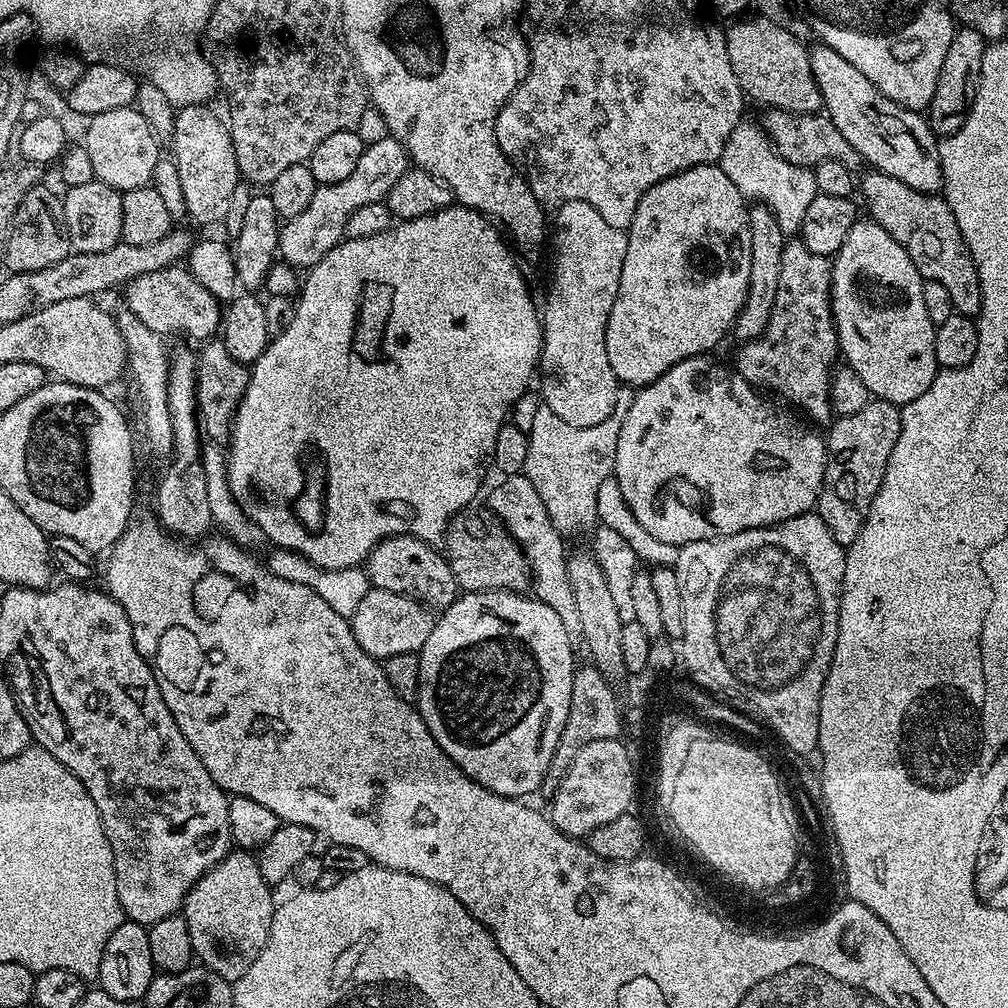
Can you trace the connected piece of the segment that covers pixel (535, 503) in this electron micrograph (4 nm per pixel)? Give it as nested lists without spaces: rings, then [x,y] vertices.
[[[517,472],[500,481],[490,494],[491,513],[507,528],[508,532],[517,540],[519,546],[523,549],[524,555],[528,558],[533,573],[533,593],[535,599],[550,606],[558,618],[562,621],[562,626],[566,629],[567,638],[569,638],[574,648],[579,647],[582,642],[582,622],[579,619],[578,606],[575,604],[574,592],[570,587],[568,570],[568,550],[565,550],[565,539],[553,527],[552,520],[548,516],[548,510],[542,497],[536,491],[536,488],[523,472]]]

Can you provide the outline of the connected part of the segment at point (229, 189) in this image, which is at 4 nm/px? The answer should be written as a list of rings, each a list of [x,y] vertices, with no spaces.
[[[202,104],[183,105],[176,113],[172,141],[187,215],[200,224],[214,224],[231,213],[232,193],[240,181],[231,127],[221,115],[219,117],[210,109]]]

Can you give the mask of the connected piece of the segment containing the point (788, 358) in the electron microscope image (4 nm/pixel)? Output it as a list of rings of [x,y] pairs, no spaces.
[[[799,238],[789,239],[782,250],[782,274],[778,274],[778,294],[774,294],[770,322],[759,336],[743,341],[739,347],[734,368],[746,383],[785,396],[780,398],[804,411],[813,425],[831,425],[832,377],[840,352],[832,316],[832,260],[811,252]]]

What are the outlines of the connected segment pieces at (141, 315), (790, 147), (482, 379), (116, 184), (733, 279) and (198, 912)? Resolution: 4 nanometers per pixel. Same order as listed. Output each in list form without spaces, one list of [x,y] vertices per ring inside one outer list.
[[[184,266],[142,274],[128,283],[126,292],[128,309],[160,336],[168,338],[171,332],[184,331],[199,342],[207,342],[221,331],[222,301],[206,288],[197,273],[187,272]]]
[[[782,108],[767,109],[762,119],[762,127],[776,147],[776,152],[786,158],[788,162],[794,162],[794,166],[803,168],[815,168],[818,162],[842,162],[846,170],[856,174],[861,171],[862,161],[858,150],[846,142],[846,137],[834,126],[834,122],[827,114],[815,112],[787,112]]]
[[[453,206],[438,210],[433,216],[423,216],[413,220],[402,220],[393,223],[391,228],[385,230],[382,234],[374,234],[370,238],[345,238],[310,269],[307,269],[306,275],[302,280],[302,287],[298,293],[298,299],[295,301],[293,317],[290,324],[286,326],[277,336],[271,337],[268,342],[268,349],[258,358],[255,364],[251,365],[246,394],[236,411],[236,419],[232,421],[232,434],[230,445],[232,450],[232,462],[236,465],[234,472],[235,479],[241,484],[249,483],[256,496],[256,504],[265,507],[273,515],[283,514],[288,518],[292,512],[288,508],[300,508],[300,516],[294,516],[290,520],[291,526],[296,529],[300,537],[295,540],[292,536],[280,536],[274,541],[275,547],[287,548],[289,552],[296,552],[304,556],[307,560],[312,560],[320,568],[354,568],[363,565],[368,556],[374,549],[380,545],[381,540],[387,540],[389,536],[417,536],[420,540],[436,542],[448,531],[448,525],[451,524],[455,516],[461,515],[464,508],[480,492],[480,487],[484,484],[484,475],[488,472],[488,463],[492,460],[492,455],[496,452],[496,443],[500,440],[500,427],[506,424],[512,411],[512,403],[526,391],[529,391],[528,384],[538,372],[540,362],[540,350],[544,346],[544,330],[542,327],[542,316],[538,311],[538,304],[532,301],[532,292],[528,289],[528,284],[524,281],[524,272],[520,269],[517,253],[510,247],[509,241],[502,235],[501,229],[489,217],[482,212],[476,212],[473,208],[463,206]]]
[[[135,107],[106,110],[106,114],[91,117],[87,124],[82,146],[86,154],[90,154],[96,179],[106,182],[106,186],[117,188],[122,194],[151,185],[155,164],[162,157],[162,144]]]
[[[716,164],[694,166],[690,170],[682,170],[646,190],[638,210],[634,212],[632,224],[626,229],[628,245],[626,246],[626,262],[622,262],[622,278],[618,282],[618,294],[614,298],[614,306],[610,310],[610,318],[606,326],[606,358],[610,358],[610,370],[614,370],[617,381],[621,385],[643,386],[654,382],[670,366],[682,362],[691,356],[702,356],[711,353],[712,347],[733,331],[736,316],[746,302],[746,294],[750,286],[750,226],[748,225],[749,205],[744,195],[726,178],[726,174]]]
[[[248,850],[229,852],[222,858],[222,862],[218,862],[207,874],[198,878],[198,882],[188,891],[182,909],[184,921],[190,930],[190,942],[195,959],[223,980],[234,982],[242,978],[246,970],[254,966],[254,958],[262,954],[266,938],[270,938],[270,922],[276,913],[272,892],[274,892],[273,885],[262,878],[259,859]]]

